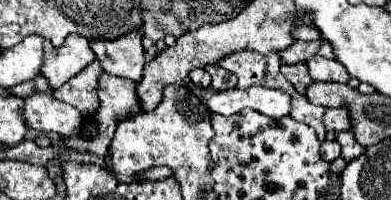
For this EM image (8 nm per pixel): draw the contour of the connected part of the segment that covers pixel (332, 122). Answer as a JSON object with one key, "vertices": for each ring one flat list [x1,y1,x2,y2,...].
{"vertices":[[339,106,339,108,327,108,325,110,325,128,327,130,349,130,351,128,351,116,349,116,349,108,347,106]]}

